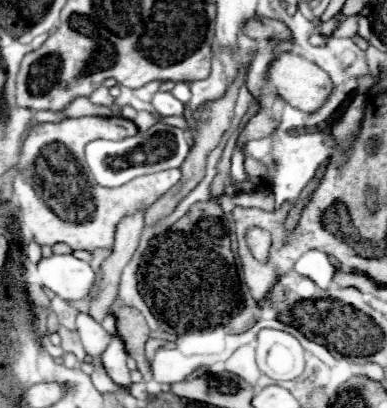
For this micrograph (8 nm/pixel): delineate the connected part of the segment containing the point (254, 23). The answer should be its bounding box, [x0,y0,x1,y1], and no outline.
[243,18,293,42]

